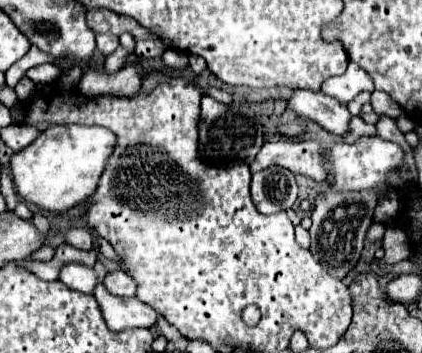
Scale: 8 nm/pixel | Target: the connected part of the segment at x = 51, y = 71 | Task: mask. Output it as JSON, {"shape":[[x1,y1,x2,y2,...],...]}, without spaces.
{"shape":[[42,64,42,66,34,66,26,72,26,76,34,82,34,84,46,84,52,82,60,76,60,68,56,64]]}

